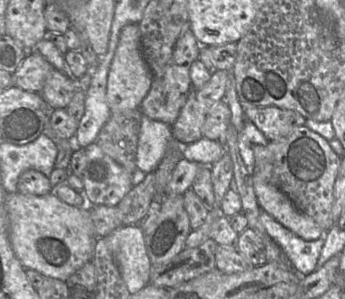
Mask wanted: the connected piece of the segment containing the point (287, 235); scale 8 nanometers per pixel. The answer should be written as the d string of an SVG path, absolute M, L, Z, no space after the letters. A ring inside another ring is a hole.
M264 210L260 212L260 221L268 235L281 247L292 269L300 276L306 276L316 270L325 242L324 236L314 241L303 240Z

